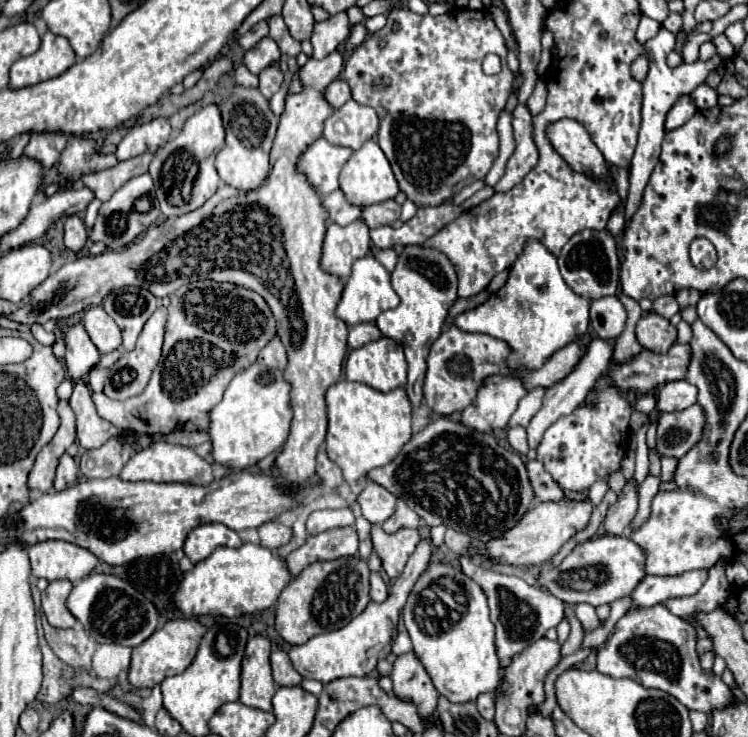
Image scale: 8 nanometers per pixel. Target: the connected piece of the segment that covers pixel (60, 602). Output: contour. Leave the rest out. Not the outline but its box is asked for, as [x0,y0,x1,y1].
[42,579,76,629]

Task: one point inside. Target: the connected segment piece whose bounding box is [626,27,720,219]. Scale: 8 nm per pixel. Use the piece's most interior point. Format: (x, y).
(663, 85)

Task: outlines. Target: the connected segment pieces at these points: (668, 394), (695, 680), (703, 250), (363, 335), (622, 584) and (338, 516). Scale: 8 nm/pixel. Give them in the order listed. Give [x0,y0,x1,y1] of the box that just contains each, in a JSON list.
[[656,381,698,413],[596,605,732,715],[690,237,716,269],[348,323,382,349],[540,535,646,607],[308,507,354,533]]

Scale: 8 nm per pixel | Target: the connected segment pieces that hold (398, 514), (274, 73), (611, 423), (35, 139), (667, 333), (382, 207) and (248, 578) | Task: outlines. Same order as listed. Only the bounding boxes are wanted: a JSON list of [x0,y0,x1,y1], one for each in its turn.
[[382,501,420,533],[258,63,284,99],[538,377,632,491],[24,131,68,169],[636,311,676,353],[362,199,400,229],[174,543,292,615]]

